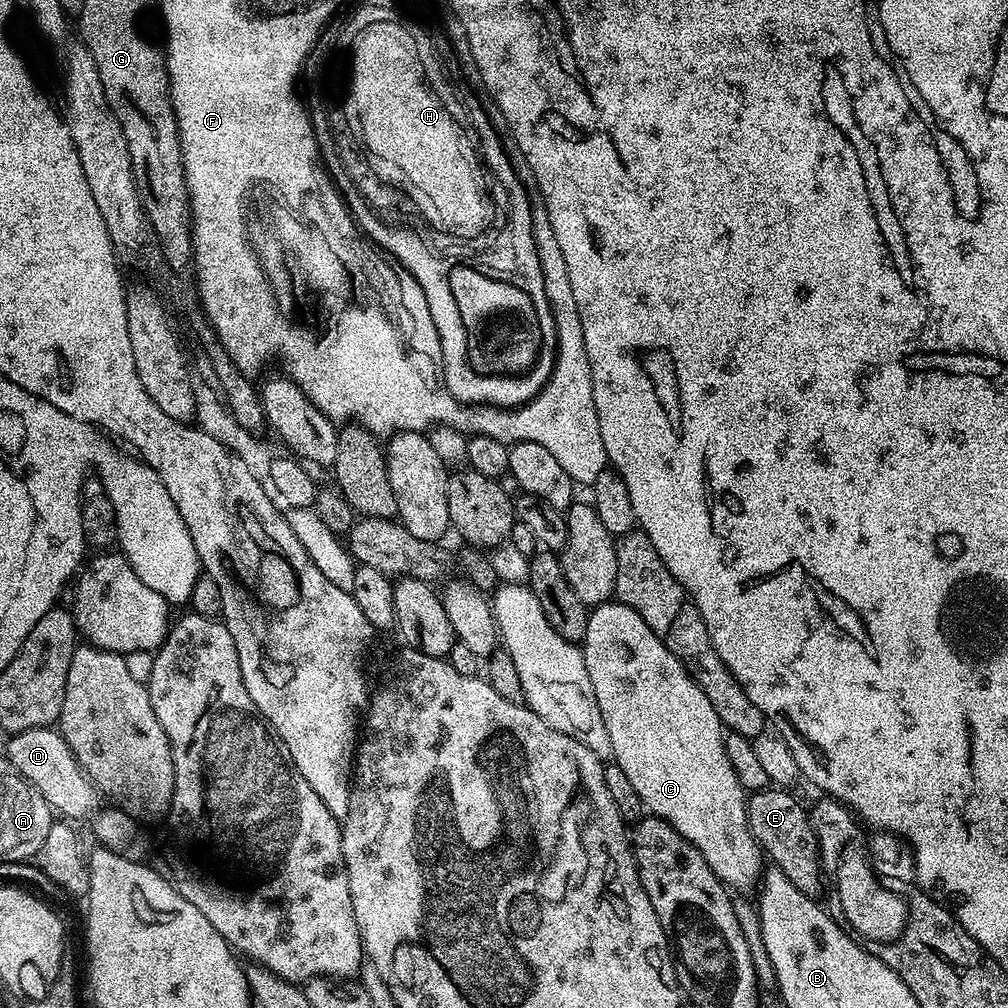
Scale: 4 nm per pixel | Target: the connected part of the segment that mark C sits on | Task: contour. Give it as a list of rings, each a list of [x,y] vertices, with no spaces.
[[[619,602],[598,604],[589,611],[582,651],[586,670],[590,674],[590,686],[594,686],[594,698],[598,698],[598,710],[602,710],[602,722],[606,722],[606,734],[610,734],[612,760],[618,766],[622,766],[622,770],[626,773],[626,778],[630,778],[634,790],[638,790],[641,805],[651,815],[670,822],[670,826],[674,826],[674,830],[678,830],[678,834],[682,834],[682,838],[686,838],[686,842],[690,842],[700,851],[702,858],[706,858],[710,870],[714,870],[717,878],[729,889],[752,887],[755,889],[761,883],[762,869],[765,867],[766,860],[762,855],[760,845],[750,834],[746,793],[738,782],[738,774],[734,774],[734,766],[730,766],[730,758],[726,758],[726,746],[724,745],[726,729],[721,724],[718,714],[714,714],[714,706],[710,706],[710,698],[706,698],[706,694],[702,694],[702,690],[696,685],[695,679],[684,661],[668,649],[667,643],[662,637],[654,634],[654,630],[650,630],[650,626],[646,626],[646,622],[642,622],[642,618],[638,618],[635,610]]]

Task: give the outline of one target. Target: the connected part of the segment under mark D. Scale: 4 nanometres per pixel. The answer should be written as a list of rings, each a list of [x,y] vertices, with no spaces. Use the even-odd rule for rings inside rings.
[[[55,727],[35,728],[34,730],[22,730],[11,733],[12,752],[10,759],[14,770],[26,778],[46,798],[46,802],[61,817],[69,821],[84,820],[93,815],[101,807],[102,793],[93,784],[91,778],[82,770],[82,766],[76,761],[76,756],[70,750]],[[69,816],[69,817],[68,817]]]

